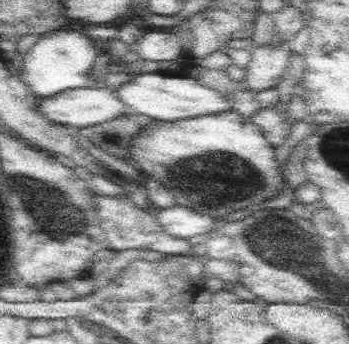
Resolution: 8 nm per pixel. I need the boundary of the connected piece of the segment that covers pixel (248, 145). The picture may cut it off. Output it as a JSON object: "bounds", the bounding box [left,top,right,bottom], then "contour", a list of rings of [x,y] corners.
{"bounds":[127,111,284,222],"contour":[[[236,111],[174,122],[153,120],[146,128],[138,131],[138,135],[129,142],[127,150],[130,161],[136,168],[145,176],[156,178],[160,184],[174,192],[176,204],[208,214],[220,222],[237,210],[278,196],[284,185],[284,176],[276,160],[275,150],[266,140],[264,132],[260,130],[260,126],[254,124],[251,117],[242,116]]]}

